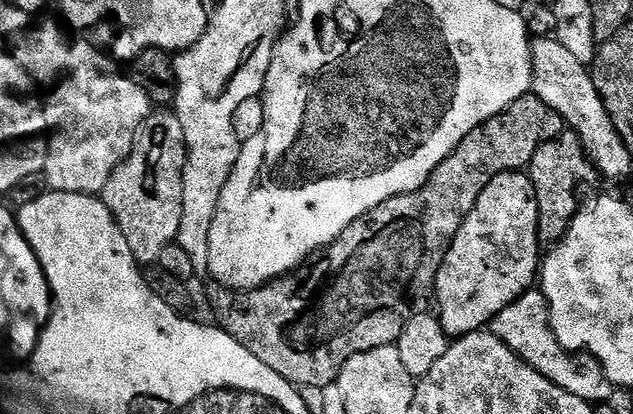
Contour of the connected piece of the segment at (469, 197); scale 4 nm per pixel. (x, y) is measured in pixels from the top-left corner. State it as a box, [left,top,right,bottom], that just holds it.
[212,95,565,390]

